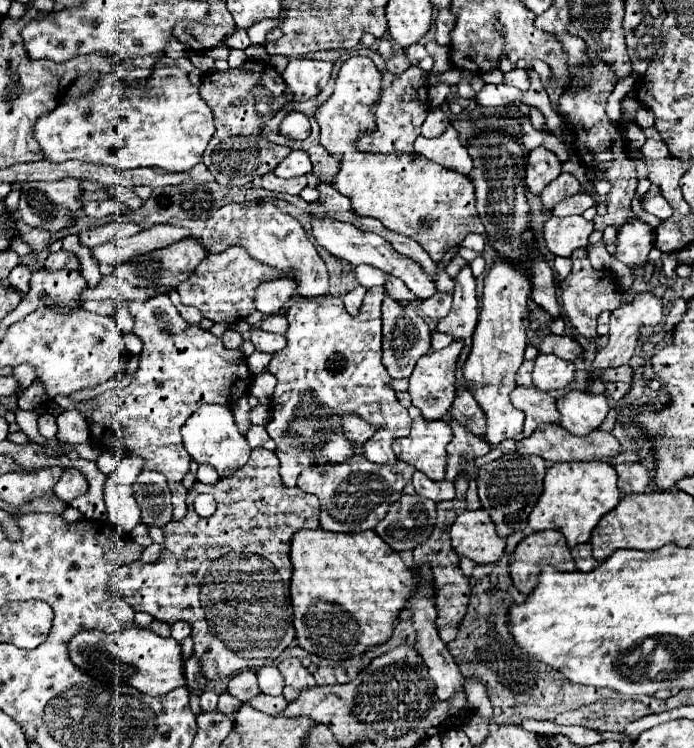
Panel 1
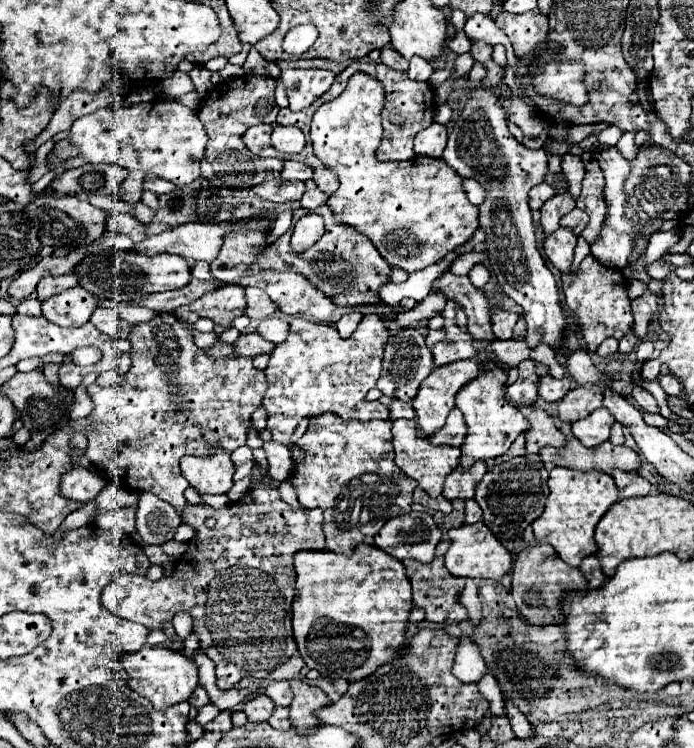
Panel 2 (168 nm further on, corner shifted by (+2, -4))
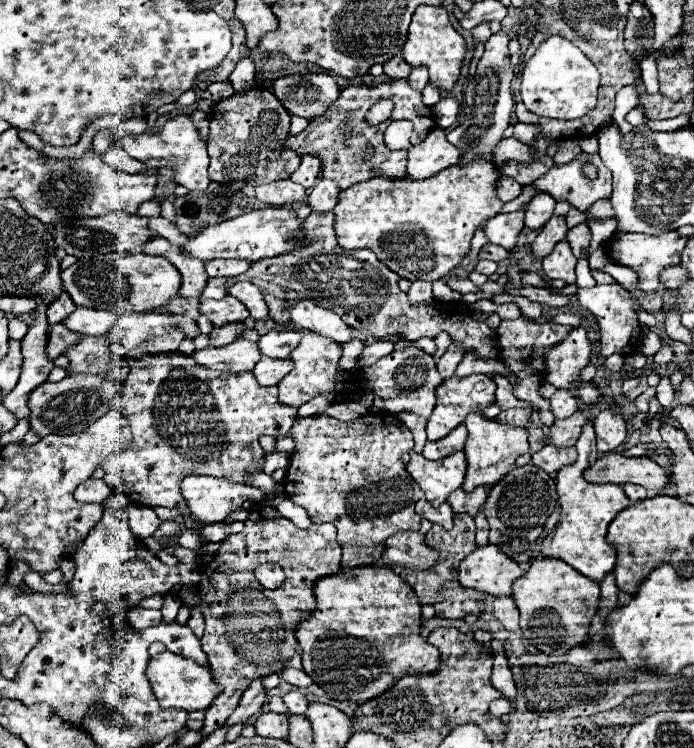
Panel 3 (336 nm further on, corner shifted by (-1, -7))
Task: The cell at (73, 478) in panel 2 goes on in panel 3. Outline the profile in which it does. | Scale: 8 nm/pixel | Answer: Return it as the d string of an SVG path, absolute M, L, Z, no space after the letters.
M89 478L89 480L85 480L83 484L77 486L77 490L75 490L75 500L79 500L79 502L97 502L97 504L103 504L109 494L111 494L111 488L105 484L105 480Z

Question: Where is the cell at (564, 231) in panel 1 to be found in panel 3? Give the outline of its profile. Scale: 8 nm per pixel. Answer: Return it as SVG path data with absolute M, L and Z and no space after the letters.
M561 240L551 254L547 254L543 258L543 272L549 278L561 278L567 284L575 282L575 264L577 258L571 252L571 246L567 244L567 240Z

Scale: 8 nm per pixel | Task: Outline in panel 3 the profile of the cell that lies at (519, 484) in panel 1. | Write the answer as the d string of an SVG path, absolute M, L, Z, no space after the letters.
M533 464L513 468L509 474L503 476L503 480L491 486L487 502L483 506L483 514L487 516L491 526L489 542L497 544L515 562L529 562L533 558L531 544L541 536L541 526L555 508L557 508L555 480L547 472L535 468Z

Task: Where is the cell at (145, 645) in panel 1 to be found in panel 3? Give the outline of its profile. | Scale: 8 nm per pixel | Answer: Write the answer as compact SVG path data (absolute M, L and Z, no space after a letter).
M173 652L155 654L149 660L145 674L151 682L153 694L155 694L161 708L183 708L187 712L205 710L213 702L213 698L221 692L221 688L213 682L211 670L207 666L199 666L193 660L187 660L187 658L173 654Z

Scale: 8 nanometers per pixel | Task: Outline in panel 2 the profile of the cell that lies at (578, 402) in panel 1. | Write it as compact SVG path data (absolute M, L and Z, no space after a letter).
M600 407L592 411L586 419L580 419L572 425L572 433L576 439L580 439L586 447L598 447L600 443L610 439L610 427L614 425L614 417L608 413L606 407Z

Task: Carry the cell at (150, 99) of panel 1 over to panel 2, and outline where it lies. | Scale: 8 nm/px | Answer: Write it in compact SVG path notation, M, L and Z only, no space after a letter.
M167 100L158 101L153 105L142 103L130 109L98 109L90 115L76 119L68 139L80 149L80 157L88 159L88 163L114 163L128 171L154 173L156 177L172 181L174 185L188 185L200 177L200 163L206 151L208 135L196 113L192 113L178 101Z

